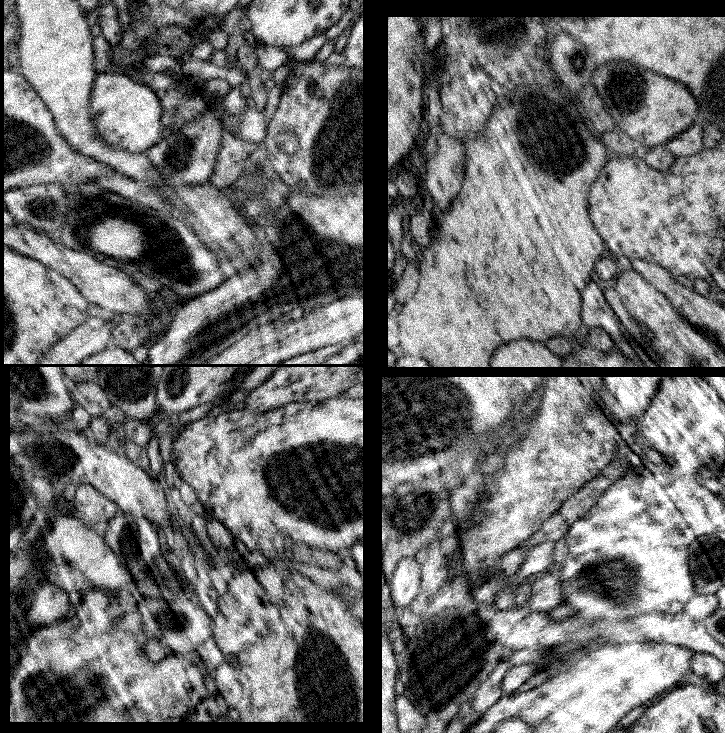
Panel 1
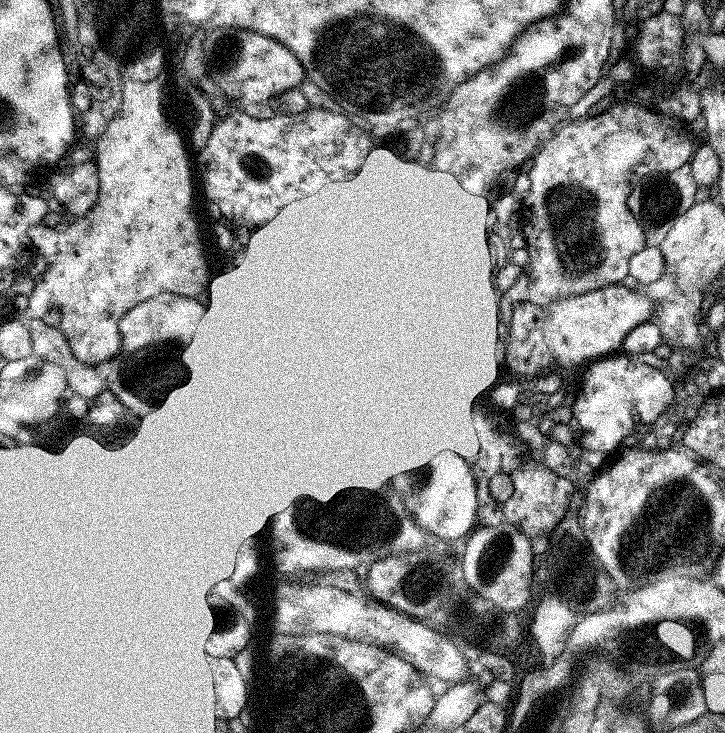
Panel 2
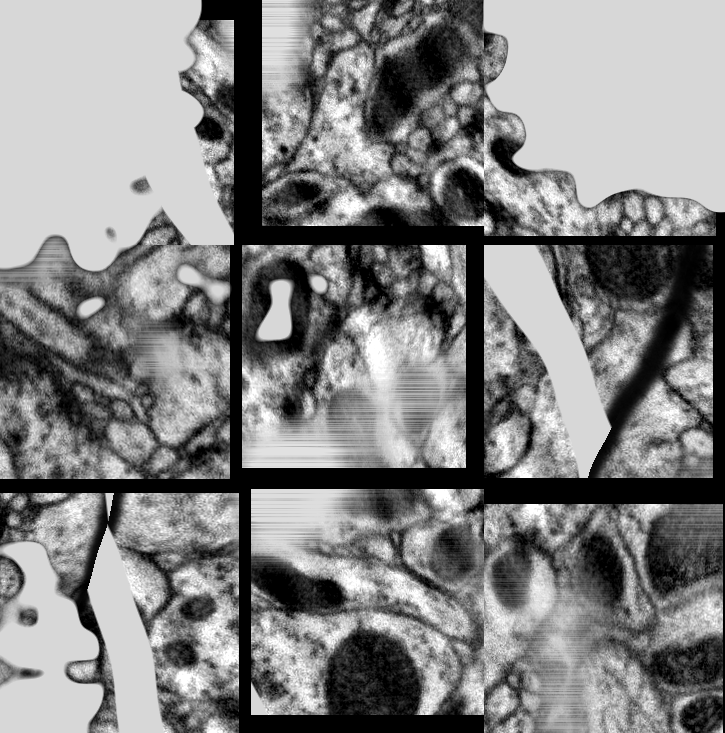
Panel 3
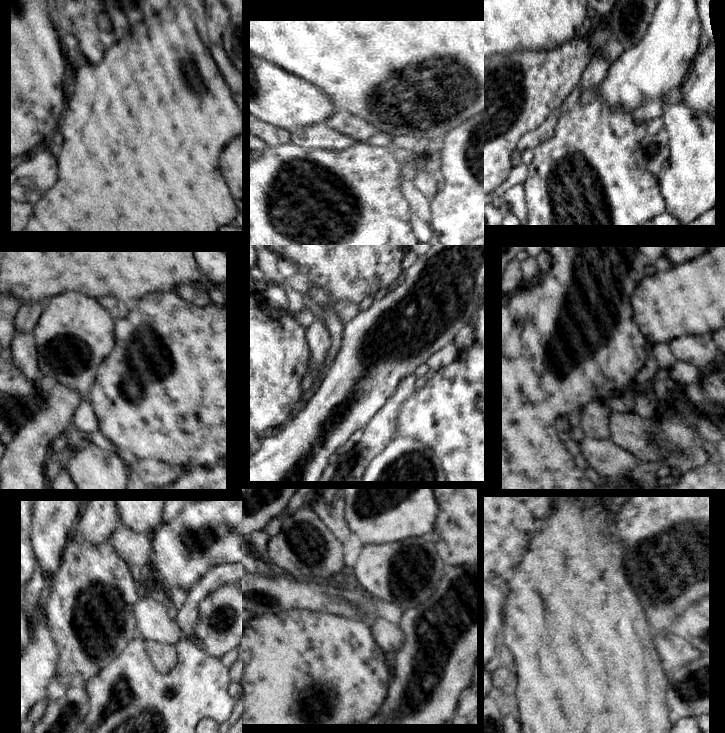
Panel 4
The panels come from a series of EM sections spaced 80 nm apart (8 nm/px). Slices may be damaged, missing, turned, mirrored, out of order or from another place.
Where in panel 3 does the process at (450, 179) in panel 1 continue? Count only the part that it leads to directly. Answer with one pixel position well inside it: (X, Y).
(504, 443)

